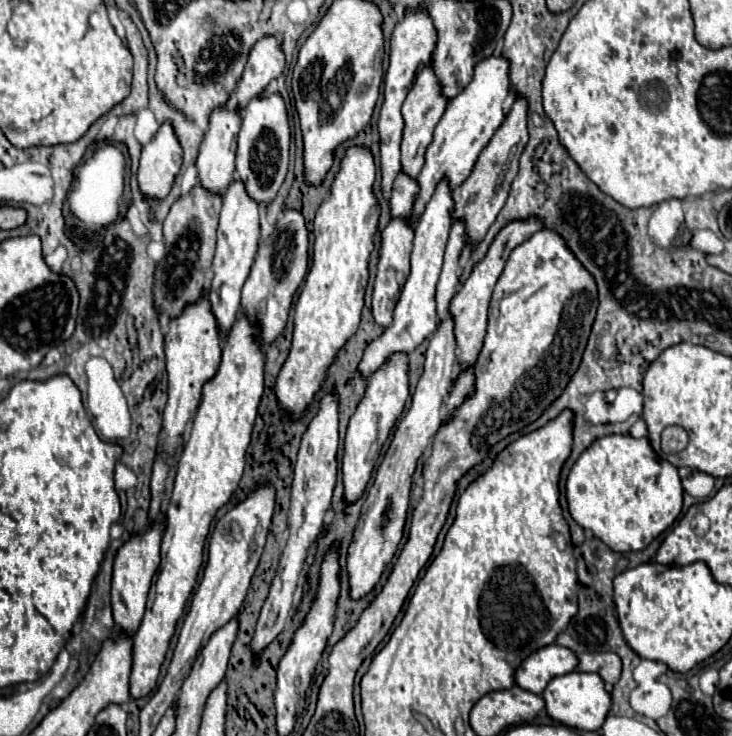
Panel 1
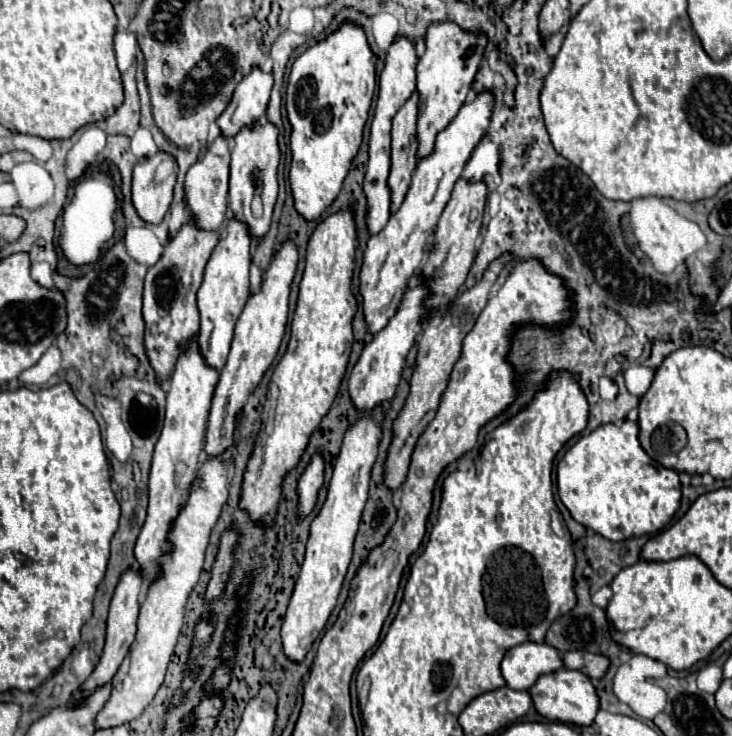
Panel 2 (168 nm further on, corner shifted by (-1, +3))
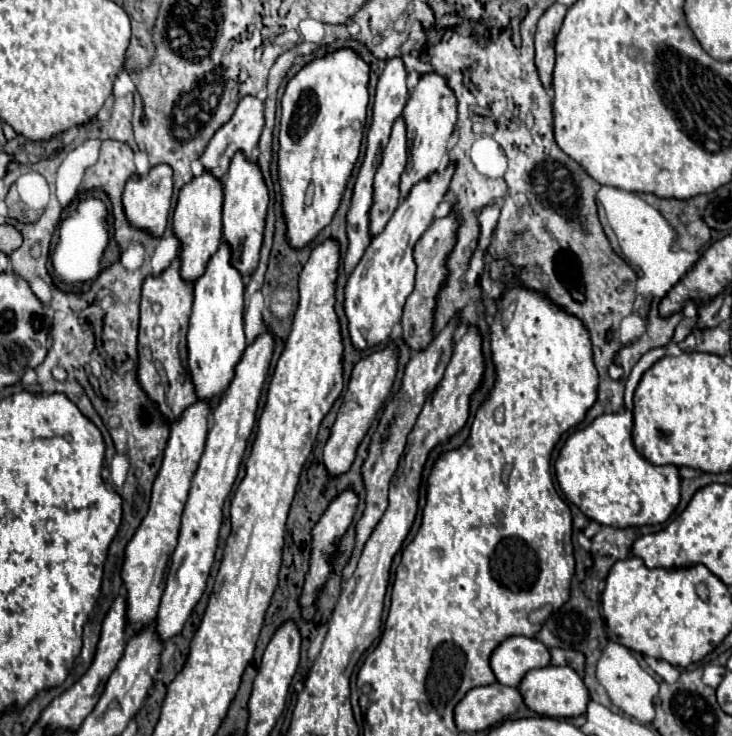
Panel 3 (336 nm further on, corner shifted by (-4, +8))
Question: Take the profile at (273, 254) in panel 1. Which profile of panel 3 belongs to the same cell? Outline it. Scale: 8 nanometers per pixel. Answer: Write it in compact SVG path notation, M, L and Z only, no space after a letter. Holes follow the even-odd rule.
M265 328L251 344L247 344L235 368L235 376L231 384L219 396L217 406L213 406L213 420L209 426L207 444L189 490L189 500L185 504L185 512L181 520L179 544L173 552L173 564L167 574L167 588L161 598L161 606L157 614L157 632L161 634L163 642L171 640L175 634L181 632L187 616L191 614L191 610L195 608L195 604L199 602L205 590L205 582L215 558L219 526L223 520L223 502L233 488L233 482L239 472L239 464L245 454L247 438L255 424L255 412L257 412L265 376L269 372L273 350L275 350L275 334L271 328Z

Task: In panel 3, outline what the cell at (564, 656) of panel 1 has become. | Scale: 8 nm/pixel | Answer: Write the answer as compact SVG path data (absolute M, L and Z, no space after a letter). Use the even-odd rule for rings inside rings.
M527 636L507 638L491 656L491 668L497 676L497 682L505 686L519 686L529 670L543 668L549 664L549 648L537 638Z

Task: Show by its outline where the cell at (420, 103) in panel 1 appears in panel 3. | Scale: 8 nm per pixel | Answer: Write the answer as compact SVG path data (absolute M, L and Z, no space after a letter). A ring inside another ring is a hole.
M399 116L393 124L391 140L383 152L383 162L375 174L375 194L373 194L373 208L371 208L371 236L377 236L389 218L393 216L395 208L399 206L399 180L405 172L407 164L407 128L403 116Z

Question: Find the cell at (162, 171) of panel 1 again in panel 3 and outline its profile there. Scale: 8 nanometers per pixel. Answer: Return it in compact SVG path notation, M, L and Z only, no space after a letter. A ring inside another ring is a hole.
M169 164L153 166L147 176L129 178L123 192L123 206L129 222L133 222L133 226L137 228L149 230L153 236L161 236L165 232L171 210L171 194L173 194L173 168Z

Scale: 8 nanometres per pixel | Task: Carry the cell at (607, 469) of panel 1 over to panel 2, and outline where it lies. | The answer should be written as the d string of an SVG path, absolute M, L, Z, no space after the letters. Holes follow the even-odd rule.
M634 421L604 423L592 433L580 437L558 461L556 467L558 495L568 507L572 517L584 527L594 529L598 535L610 541L624 541L630 537L640 537L646 533L656 533L664 529L674 513L680 509L680 479L674 469L666 469L646 455L638 441L638 425Z

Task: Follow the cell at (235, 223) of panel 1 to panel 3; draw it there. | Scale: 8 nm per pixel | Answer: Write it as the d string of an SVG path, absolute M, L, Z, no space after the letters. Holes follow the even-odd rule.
M227 242L209 258L203 276L195 282L195 302L189 322L187 348L189 348L189 370L193 374L195 392L199 398L215 398L223 394L233 378L233 370L241 360L247 346L243 332L243 312L245 312L245 284L241 272L233 266L233 250Z

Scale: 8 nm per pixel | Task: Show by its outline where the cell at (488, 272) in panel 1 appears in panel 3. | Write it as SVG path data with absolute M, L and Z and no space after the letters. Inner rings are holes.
M459 314L431 340L431 344L419 352L415 352L405 368L405 376L403 376L403 386L399 390L399 394L393 398L393 402L385 408L381 420L379 420L379 426L377 426L377 432L373 434L373 440L371 440L371 446L369 446L369 456L363 464L363 482L365 482L365 490L367 490L367 502L365 502L365 512L363 512L363 518L357 522L357 544L355 544L355 552L353 552L353 558L349 560L347 568L343 570L343 580L349 578L349 574L353 574L355 566L357 566L357 558L363 550L363 544L367 542L367 538L371 536L371 532L375 530L375 526L379 524L381 516L385 514L387 506L389 506L389 500L387 500L387 494L389 494L389 482L397 470L397 464L403 456L403 450L405 450L405 444L407 444L407 436L409 432L413 430L415 426L415 420L419 416L419 412L423 410L423 404L427 400L427 396L437 388L437 384L441 382L443 378L443 372L445 372L445 366L453 354L453 334L459 326Z

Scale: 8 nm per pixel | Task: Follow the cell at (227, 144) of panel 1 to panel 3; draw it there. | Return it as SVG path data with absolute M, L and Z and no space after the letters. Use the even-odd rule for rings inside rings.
M209 170L195 176L181 188L179 202L173 212L173 232L181 242L181 274L185 274L185 278L197 280L205 270L205 262L217 252L217 246L221 244L221 210L223 182Z

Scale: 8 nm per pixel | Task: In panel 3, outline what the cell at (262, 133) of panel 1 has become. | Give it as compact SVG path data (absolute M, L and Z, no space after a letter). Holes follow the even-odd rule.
M237 152L227 170L223 192L225 192L223 196L225 242L233 246L233 264L241 270L241 274L249 274L259 264L259 250L263 246L265 218L267 218L267 206L269 206L269 188L265 184L259 164L249 160L243 152Z

